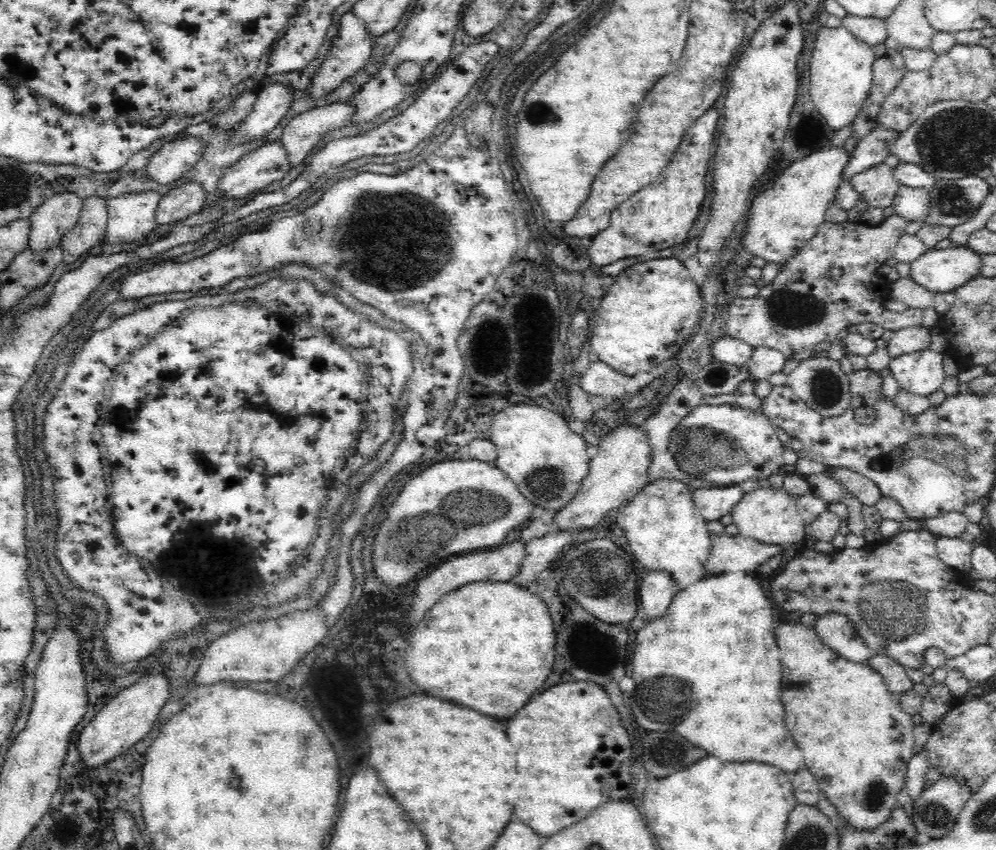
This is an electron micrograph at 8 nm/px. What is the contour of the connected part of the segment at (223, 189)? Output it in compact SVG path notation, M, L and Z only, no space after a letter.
M268 142L224 171L216 187L220 198L244 200L250 192L282 180L290 169L282 143Z

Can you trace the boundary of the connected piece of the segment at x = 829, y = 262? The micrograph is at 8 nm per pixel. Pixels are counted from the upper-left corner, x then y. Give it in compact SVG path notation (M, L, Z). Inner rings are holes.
M891 215L876 226L860 222L827 222L818 226L816 234L799 249L793 258L782 266L776 277L765 284L759 284L755 297L736 297L728 308L728 318L724 326L725 334L732 338L739 338L750 346L759 346L780 351L787 359L797 360L800 352L814 350L818 343L831 343L838 333L847 329L851 324L873 322L883 326L886 330L900 330L904 327L922 327L924 311L907 308L901 313L884 310L882 314L882 300L880 294L874 294L874 286L881 281L880 270L885 261L893 257L893 251L899 238L906 233L908 220L898 215ZM834 267L842 269L842 276L832 278L829 270Z

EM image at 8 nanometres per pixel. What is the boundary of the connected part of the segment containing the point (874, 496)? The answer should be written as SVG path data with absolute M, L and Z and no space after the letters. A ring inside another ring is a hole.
M828 467L826 473L830 473L832 481L838 483L844 492L858 498L862 504L872 506L880 500L879 488L866 476L844 467Z

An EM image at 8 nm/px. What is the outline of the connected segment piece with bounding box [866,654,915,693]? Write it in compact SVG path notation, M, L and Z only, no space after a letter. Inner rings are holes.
M874 654L866 664L883 676L885 685L891 693L908 692L915 684L907 675L906 668L888 656Z

